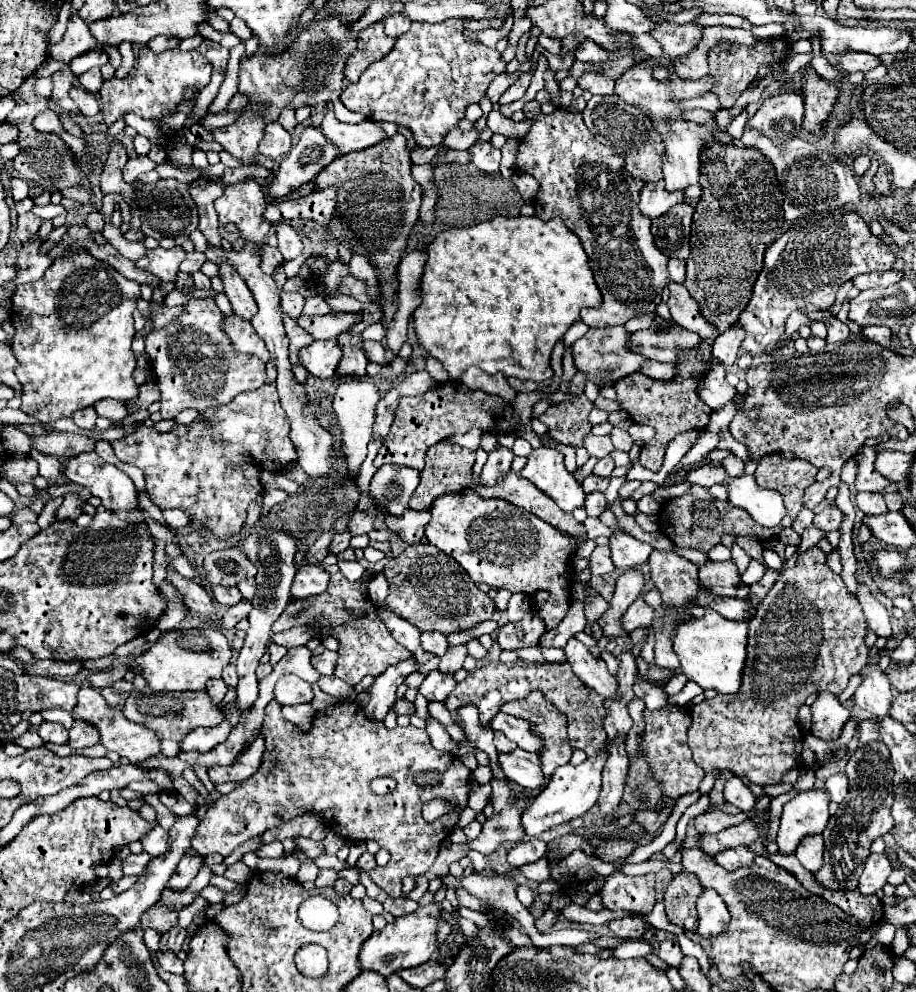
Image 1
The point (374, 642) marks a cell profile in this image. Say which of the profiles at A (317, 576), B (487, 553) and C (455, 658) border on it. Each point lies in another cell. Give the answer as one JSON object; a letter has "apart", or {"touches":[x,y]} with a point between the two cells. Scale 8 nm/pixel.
{"A":{"touches":[321,592]},"B":"apart","C":"apart"}

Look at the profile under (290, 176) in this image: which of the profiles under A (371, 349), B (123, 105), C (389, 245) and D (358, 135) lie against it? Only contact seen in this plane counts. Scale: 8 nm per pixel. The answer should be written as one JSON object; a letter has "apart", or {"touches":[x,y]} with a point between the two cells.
{"A":"apart","B":"apart","C":{"touches":[324,166]},"D":{"touches":[329,141]}}

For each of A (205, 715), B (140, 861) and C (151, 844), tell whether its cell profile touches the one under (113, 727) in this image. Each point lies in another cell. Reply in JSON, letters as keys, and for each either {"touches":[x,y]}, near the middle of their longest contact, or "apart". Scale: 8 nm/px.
{"A":{"touches":[142,724]},"B":"apart","C":"apart"}

